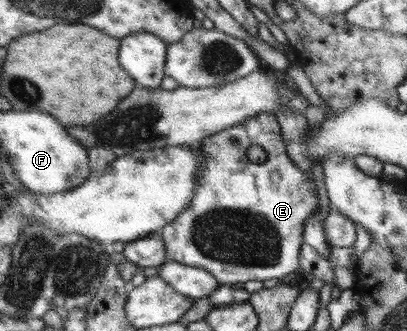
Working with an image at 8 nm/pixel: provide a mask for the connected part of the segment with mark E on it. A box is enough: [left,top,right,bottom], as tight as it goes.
[161,113,317,285]

